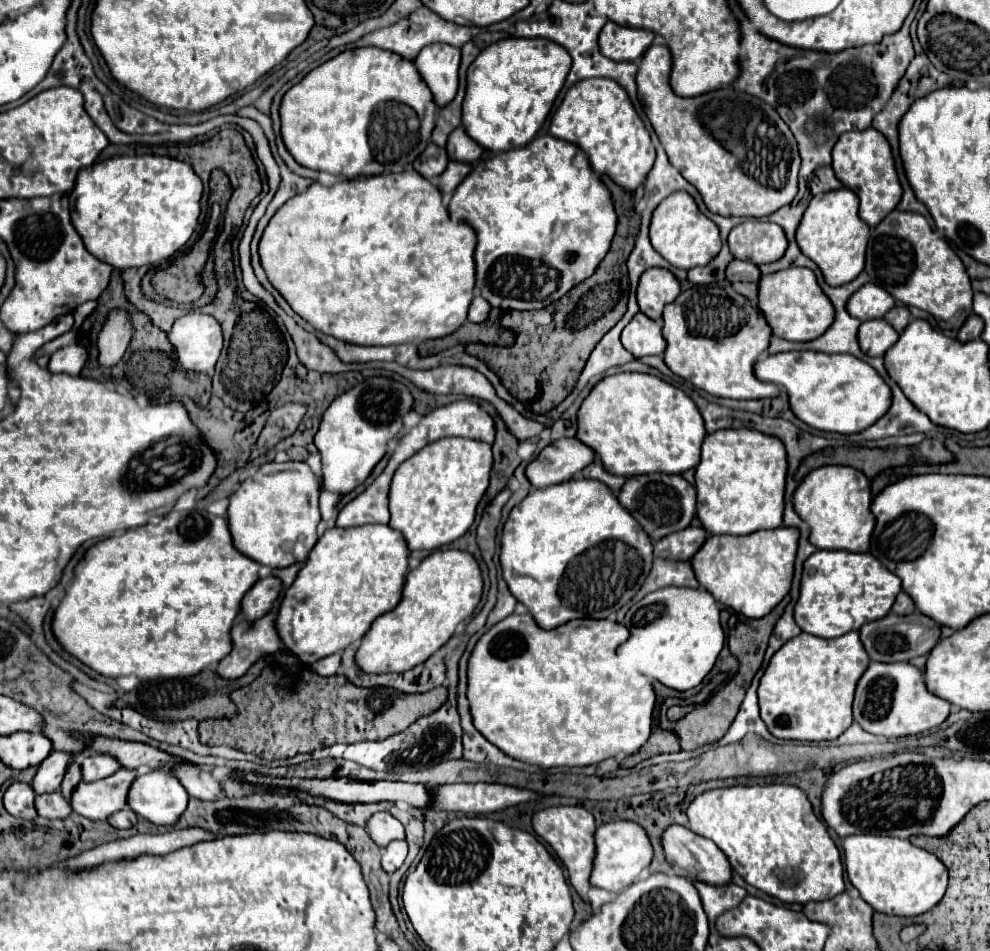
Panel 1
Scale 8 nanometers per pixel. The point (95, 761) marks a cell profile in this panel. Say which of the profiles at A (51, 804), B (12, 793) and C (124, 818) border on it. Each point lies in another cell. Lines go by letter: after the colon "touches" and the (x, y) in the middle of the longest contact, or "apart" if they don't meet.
A: apart
B: apart
C: apart

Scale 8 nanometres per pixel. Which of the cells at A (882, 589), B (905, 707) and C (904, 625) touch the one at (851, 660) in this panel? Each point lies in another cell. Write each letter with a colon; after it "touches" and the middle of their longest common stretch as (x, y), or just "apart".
A: touches (828, 638)
B: touches (855, 691)
C: touches (863, 646)

